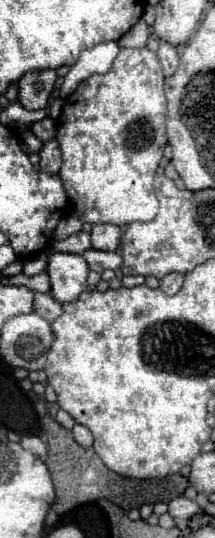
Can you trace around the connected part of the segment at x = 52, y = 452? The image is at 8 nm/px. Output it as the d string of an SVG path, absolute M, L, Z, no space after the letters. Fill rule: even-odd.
M49 418L43 422L43 438L47 438L49 442L49 470L55 482L55 490L57 490L57 498L53 504L53 510L57 514L63 514L67 510L73 510L73 506L85 504L85 502L93 502L97 498L107 498L113 504L121 506L125 512L129 512L131 508L141 508L143 504L155 504L155 502L171 502L173 498L181 496L183 490L187 488L187 480L181 474L173 474L161 480L133 480L133 478L123 478L115 472L111 472L99 456L95 456L95 452L91 448L81 448L71 430L65 430L63 426L59 426L59 422L55 418Z

